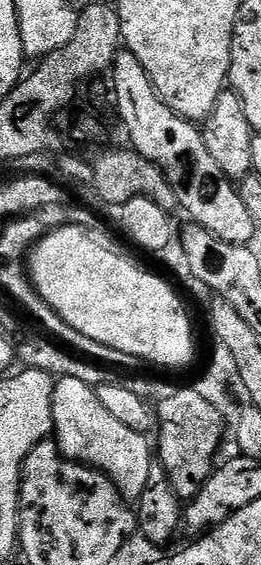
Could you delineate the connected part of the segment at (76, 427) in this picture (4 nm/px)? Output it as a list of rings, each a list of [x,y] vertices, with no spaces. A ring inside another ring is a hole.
[[[59,377],[54,382],[52,419],[54,420],[52,437],[57,441],[63,457],[67,457],[69,461],[80,461],[84,465],[91,465],[101,473],[110,474],[112,483],[120,491],[120,495],[125,497],[127,502],[137,502],[144,491],[144,486],[148,484],[148,471],[156,463],[155,454],[152,452],[152,441],[147,434],[131,431],[126,424],[119,423],[100,403],[97,388],[88,383],[80,383],[80,379],[71,377]]]

